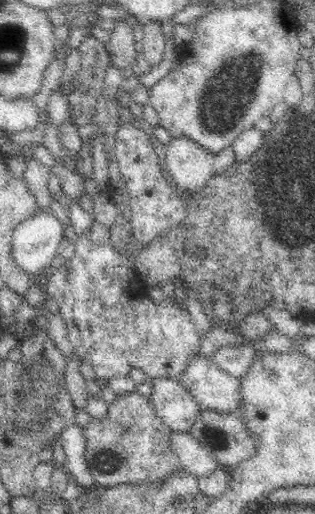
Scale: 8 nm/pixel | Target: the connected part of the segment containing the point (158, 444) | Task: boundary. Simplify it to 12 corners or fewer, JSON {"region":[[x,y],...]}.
{"region":[[119,395],[84,427],[96,486],[182,468],[148,398]]}

